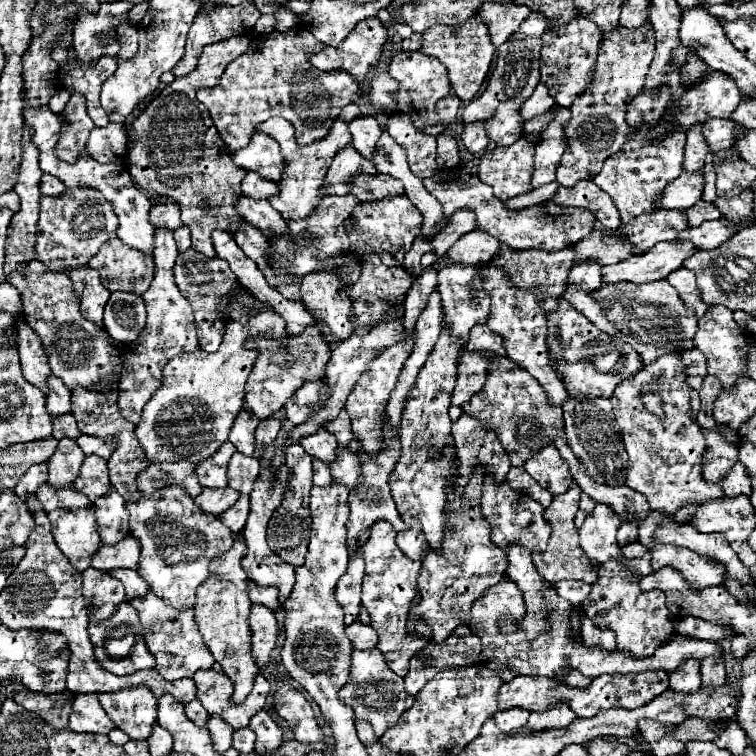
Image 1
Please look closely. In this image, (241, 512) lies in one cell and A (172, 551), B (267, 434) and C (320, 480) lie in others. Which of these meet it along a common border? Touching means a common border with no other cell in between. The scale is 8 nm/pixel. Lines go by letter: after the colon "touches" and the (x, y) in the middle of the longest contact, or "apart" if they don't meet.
A: touches (225, 525)
B: apart
C: apart

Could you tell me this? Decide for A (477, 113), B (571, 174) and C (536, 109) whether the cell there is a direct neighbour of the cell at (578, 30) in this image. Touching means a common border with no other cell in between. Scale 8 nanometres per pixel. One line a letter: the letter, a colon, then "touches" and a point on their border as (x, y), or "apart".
A: touches (539, 54)
B: touches (592, 75)
C: touches (549, 91)

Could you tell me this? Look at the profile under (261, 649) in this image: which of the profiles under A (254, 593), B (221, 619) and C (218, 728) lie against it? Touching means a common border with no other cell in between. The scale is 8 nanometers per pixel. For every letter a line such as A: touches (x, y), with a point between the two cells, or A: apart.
A: touches (264, 605)
B: touches (250, 638)
C: apart

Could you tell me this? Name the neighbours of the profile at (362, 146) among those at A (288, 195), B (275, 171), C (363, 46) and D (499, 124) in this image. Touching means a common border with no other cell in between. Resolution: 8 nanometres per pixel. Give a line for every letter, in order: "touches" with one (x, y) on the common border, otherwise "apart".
A: touches (350, 134)
B: apart
C: apart
D: apart

